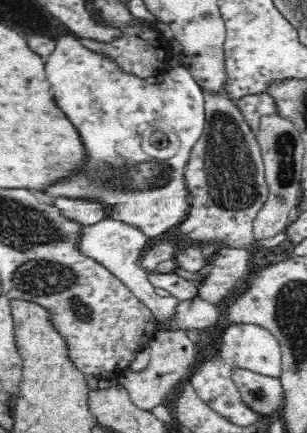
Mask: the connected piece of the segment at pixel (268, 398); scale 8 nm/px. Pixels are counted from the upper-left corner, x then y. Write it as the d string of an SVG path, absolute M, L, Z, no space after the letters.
M237 368L233 378L244 404L261 417L270 417L284 408L286 399L280 377Z

